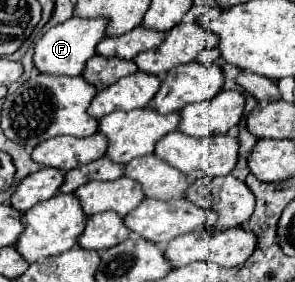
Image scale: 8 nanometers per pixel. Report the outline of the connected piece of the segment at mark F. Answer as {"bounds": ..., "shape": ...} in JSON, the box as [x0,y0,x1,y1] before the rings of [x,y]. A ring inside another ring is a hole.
{"bounds":[34,16,106,76],"shape":[[[72,16],[66,22],[50,28],[40,38],[40,42],[36,44],[34,64],[44,74],[64,74],[64,76],[82,74],[82,66],[86,66],[88,58],[96,54],[96,46],[104,36],[106,36],[106,18],[78,18],[78,16]]]}

